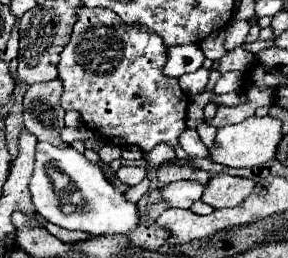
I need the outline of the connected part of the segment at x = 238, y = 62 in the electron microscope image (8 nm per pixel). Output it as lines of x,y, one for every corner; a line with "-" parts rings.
236,47
236,49
228,51
228,53
220,59
218,69
220,69
220,73
232,71
232,69
236,69
236,71
246,71
250,65
254,65
254,55
252,55
250,51
246,51
246,49
242,49
242,47

